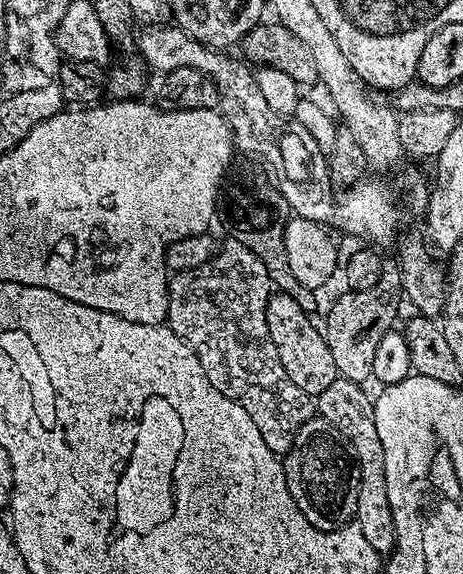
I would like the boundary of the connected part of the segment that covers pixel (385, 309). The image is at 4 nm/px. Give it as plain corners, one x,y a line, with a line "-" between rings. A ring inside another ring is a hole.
387,287
383,299
379,299
379,295
371,295
371,299
355,299
355,291
349,289
334,301
323,324
323,332
340,376
358,383
372,376
371,361
381,336
390,330
394,303
400,293
401,287
-
355,311
371,311
371,315
355,315

